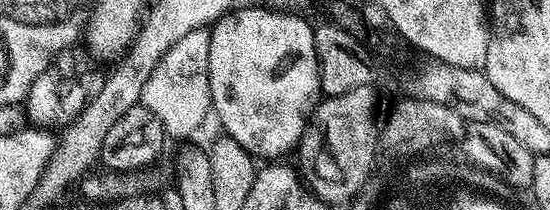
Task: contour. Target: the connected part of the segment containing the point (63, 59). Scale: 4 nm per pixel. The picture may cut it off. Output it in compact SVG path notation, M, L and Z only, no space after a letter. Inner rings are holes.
M69 48L58 52L54 60L30 84L30 92L26 99L26 109L29 123L36 128L67 128L86 108L86 104L98 92L102 92L102 84L106 77L105 71L100 71L97 59L93 58L84 48ZM97 66L97 67L96 67Z

